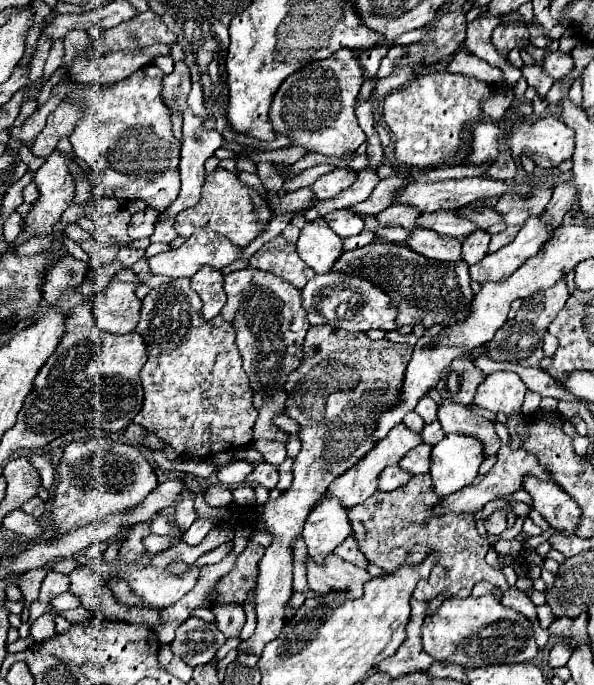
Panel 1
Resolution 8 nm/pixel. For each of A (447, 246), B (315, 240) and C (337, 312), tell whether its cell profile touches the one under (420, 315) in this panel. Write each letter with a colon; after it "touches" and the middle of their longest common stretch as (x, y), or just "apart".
A: touches (429, 258)
B: touches (336, 260)
C: touches (377, 286)

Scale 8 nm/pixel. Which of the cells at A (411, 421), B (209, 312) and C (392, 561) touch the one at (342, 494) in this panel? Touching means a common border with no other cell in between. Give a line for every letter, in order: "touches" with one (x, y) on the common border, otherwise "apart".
A: touches (409, 428)
B: apart
C: touches (363, 501)

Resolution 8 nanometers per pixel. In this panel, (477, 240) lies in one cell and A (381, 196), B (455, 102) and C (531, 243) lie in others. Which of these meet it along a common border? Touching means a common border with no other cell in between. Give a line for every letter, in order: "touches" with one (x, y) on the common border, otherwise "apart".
A: apart
B: apart
C: touches (479, 261)

